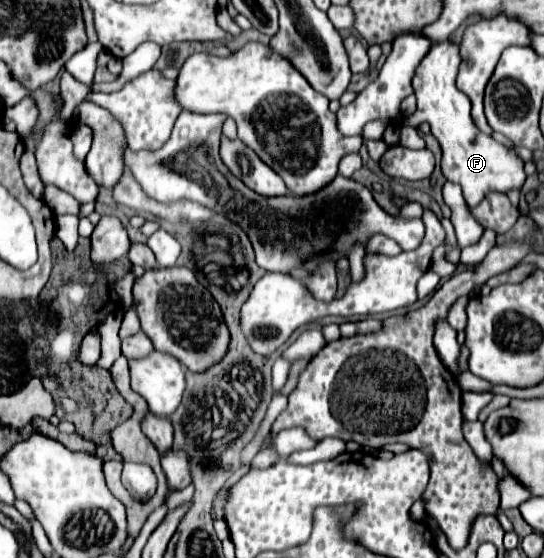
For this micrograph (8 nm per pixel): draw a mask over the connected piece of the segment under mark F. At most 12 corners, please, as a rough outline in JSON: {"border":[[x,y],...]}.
{"border":[[459,43],[419,63],[417,111],[469,207],[525,183],[523,161],[471,119],[455,87]]}

